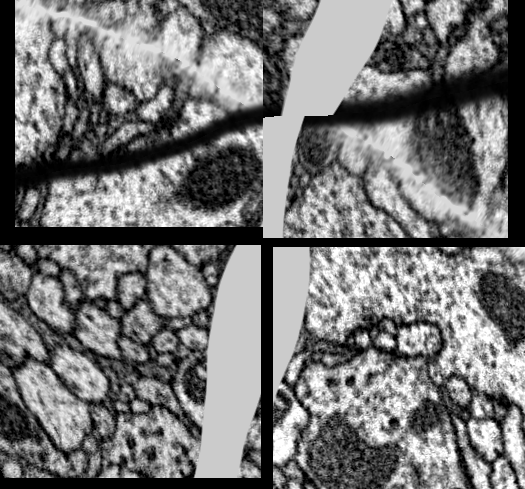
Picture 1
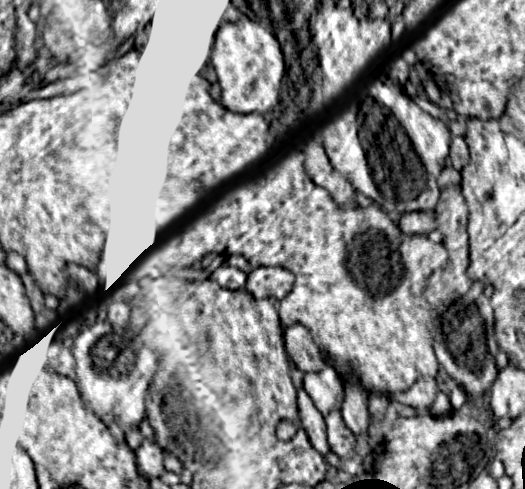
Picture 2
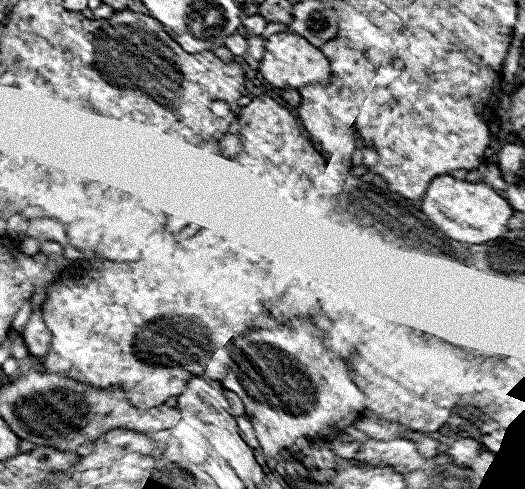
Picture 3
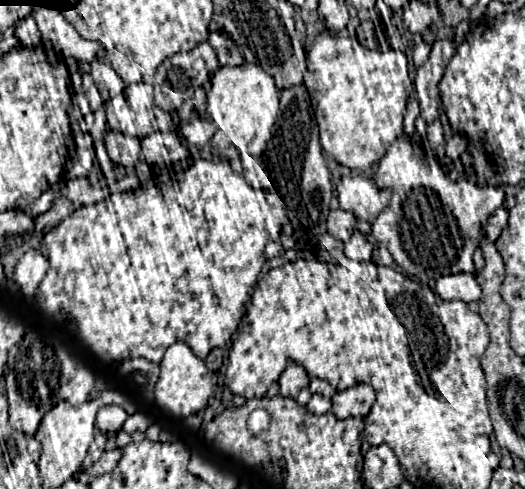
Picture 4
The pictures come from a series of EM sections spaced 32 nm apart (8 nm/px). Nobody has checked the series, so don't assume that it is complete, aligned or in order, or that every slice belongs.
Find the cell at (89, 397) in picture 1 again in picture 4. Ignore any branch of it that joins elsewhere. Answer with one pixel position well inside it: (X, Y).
(110, 419)

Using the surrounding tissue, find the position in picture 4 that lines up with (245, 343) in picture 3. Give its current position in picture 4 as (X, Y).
(419, 273)

